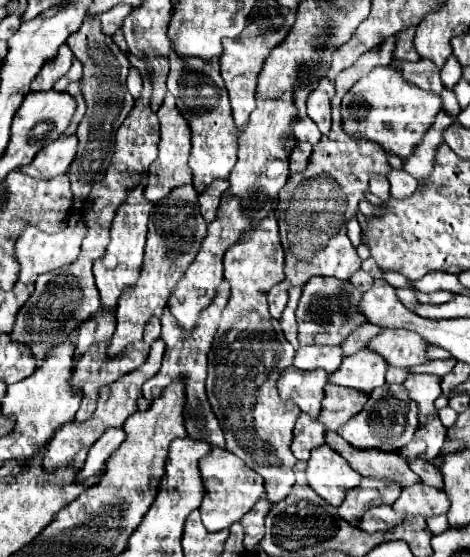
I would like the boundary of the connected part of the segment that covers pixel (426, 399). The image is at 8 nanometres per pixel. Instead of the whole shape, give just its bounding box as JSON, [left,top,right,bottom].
[403,373,442,424]

